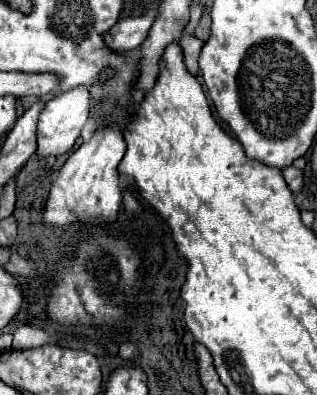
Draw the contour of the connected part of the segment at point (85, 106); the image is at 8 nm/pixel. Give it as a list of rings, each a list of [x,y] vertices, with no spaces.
[[[73,88],[65,94],[59,94],[53,100],[49,100],[45,104],[45,108],[41,110],[39,120],[37,120],[37,150],[35,150],[35,156],[37,158],[57,158],[57,156],[69,152],[75,146],[81,128],[89,120],[89,108],[91,108],[91,98],[89,98],[87,88]]]

